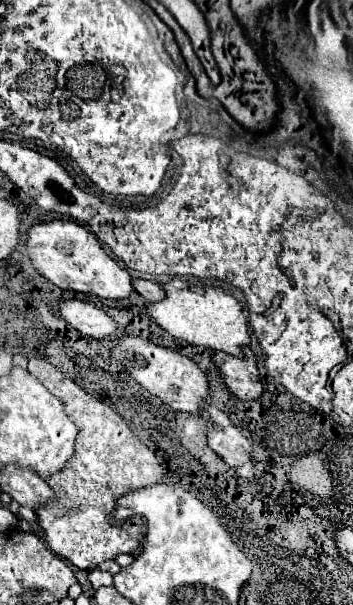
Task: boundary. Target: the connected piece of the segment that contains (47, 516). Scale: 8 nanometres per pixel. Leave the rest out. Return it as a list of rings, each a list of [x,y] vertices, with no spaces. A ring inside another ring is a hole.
[[[29,360],[29,372],[41,384],[51,388],[51,394],[63,402],[67,416],[79,430],[71,460],[67,460],[63,470],[45,478],[55,492],[53,500],[35,510],[47,546],[81,570],[95,568],[103,560],[111,560],[121,552],[135,554],[133,550],[141,548],[143,524],[137,518],[131,520],[133,524],[125,534],[125,528],[113,522],[113,510],[119,496],[157,484],[163,478],[163,468],[153,450],[137,440],[117,412],[75,386],[71,378],[61,374],[47,360]],[[59,502],[63,506],[61,514]]]

